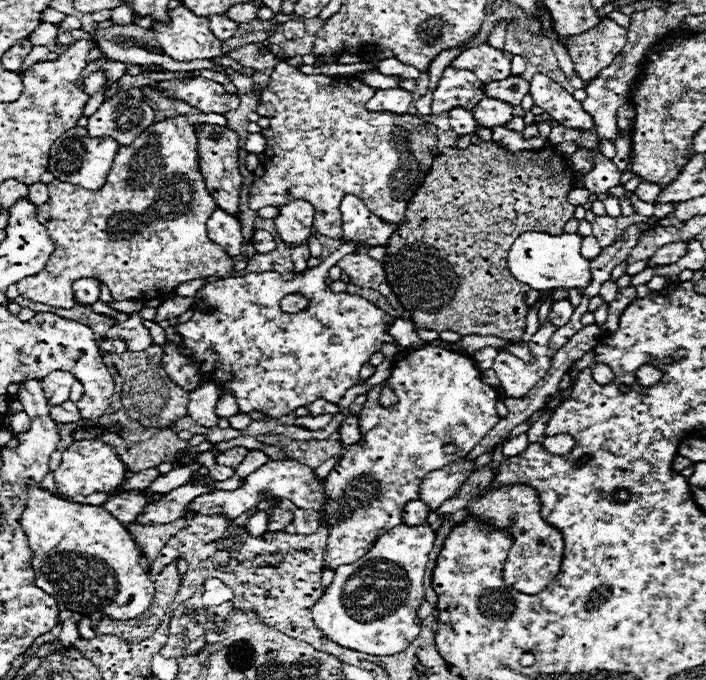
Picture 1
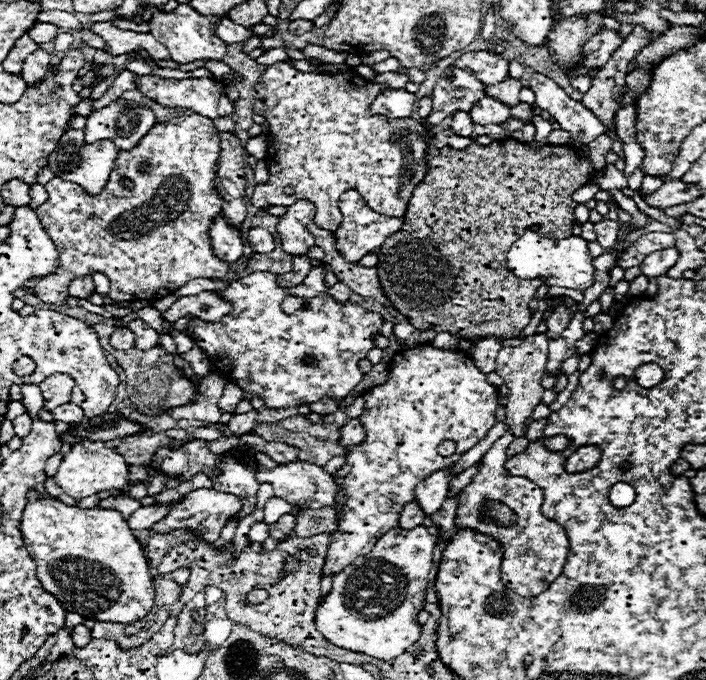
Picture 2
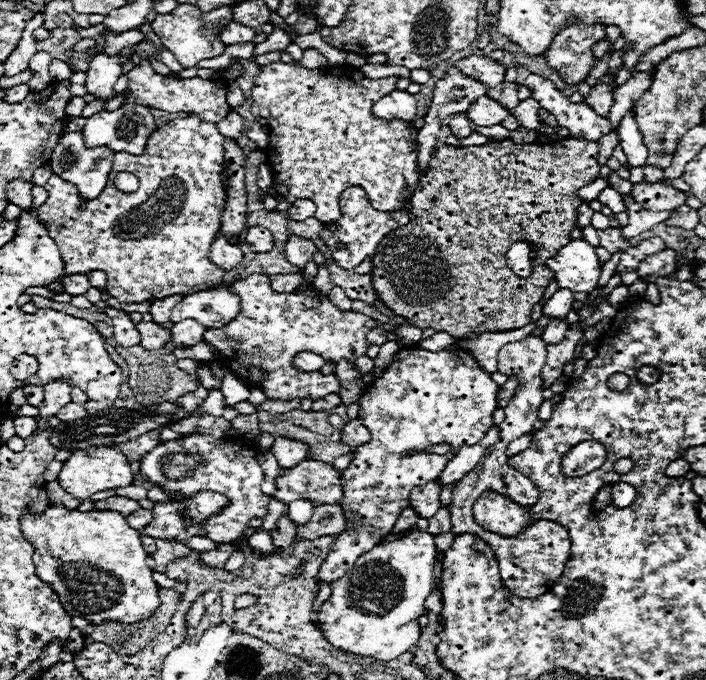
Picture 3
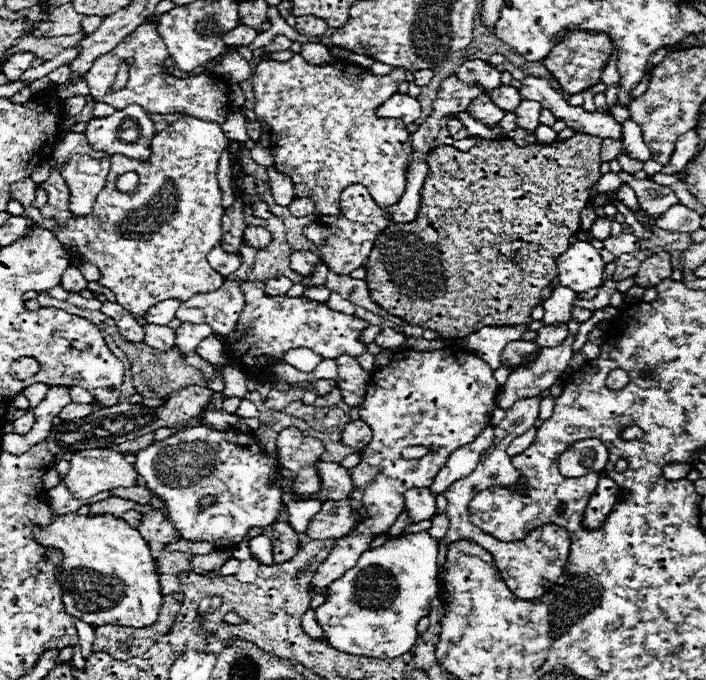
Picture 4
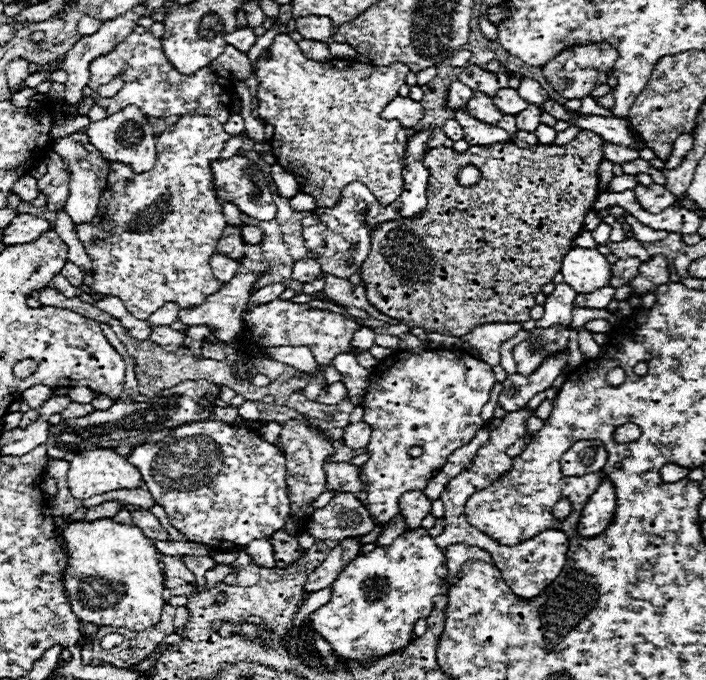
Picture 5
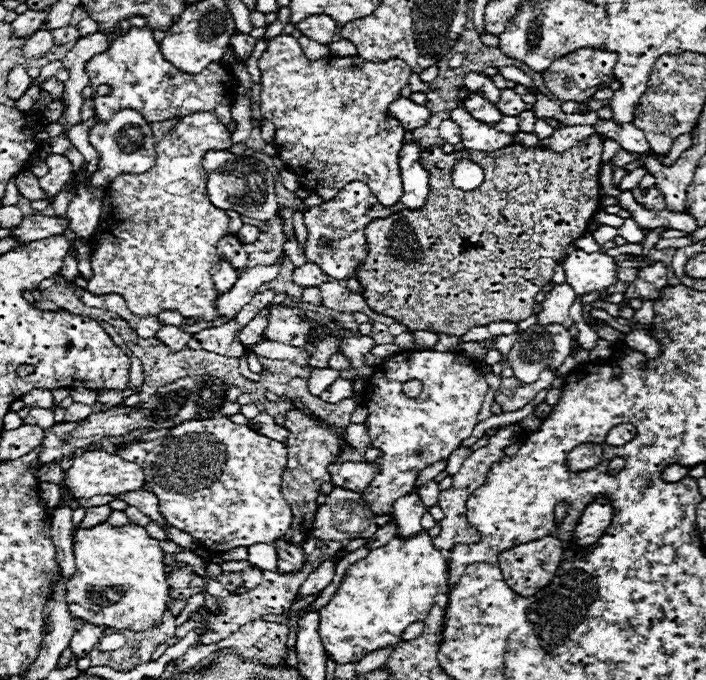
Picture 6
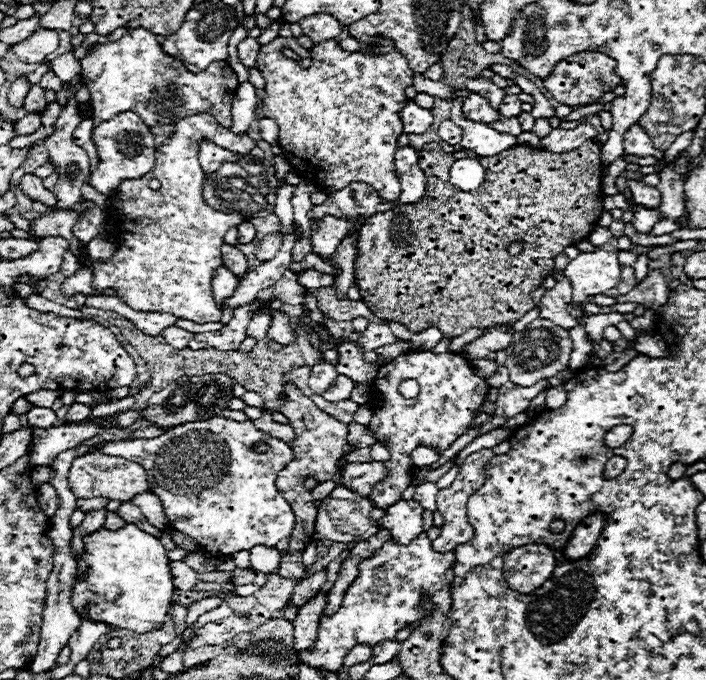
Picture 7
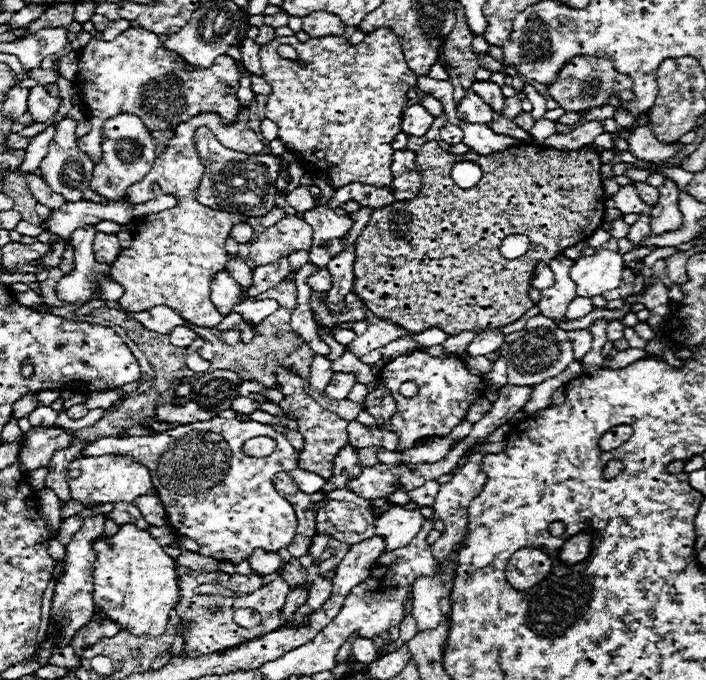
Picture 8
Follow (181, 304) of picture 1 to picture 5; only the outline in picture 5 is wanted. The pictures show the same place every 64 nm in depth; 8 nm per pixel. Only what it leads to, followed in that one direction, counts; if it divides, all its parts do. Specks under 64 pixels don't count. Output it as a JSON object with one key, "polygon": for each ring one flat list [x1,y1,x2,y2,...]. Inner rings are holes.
{"polygon":[[238,274,238,276,234,276,230,282,222,284,222,288,220,288,216,294,208,296,202,304,190,306,190,308,186,308,186,310,180,310,180,314,178,314,180,322,184,322,186,326,206,324,206,326,210,326,210,328,214,330,214,334,216,334,220,340,224,340,224,342,234,342,234,340,238,338,238,334,242,332,242,320,240,320,240,316,242,316,242,312,244,312,244,308,246,308,246,302,248,302,248,298,250,298,250,288,254,286,254,280,256,280,256,278,258,278,256,274]]}

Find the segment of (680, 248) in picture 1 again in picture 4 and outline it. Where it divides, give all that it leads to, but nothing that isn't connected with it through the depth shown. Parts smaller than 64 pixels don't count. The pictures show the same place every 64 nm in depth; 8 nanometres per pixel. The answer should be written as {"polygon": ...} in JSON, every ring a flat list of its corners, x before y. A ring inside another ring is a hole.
{"polygon":[[658,252,640,264,636,272,636,284,640,284,642,288,650,288,650,286,656,286,656,282,662,282,664,278,668,278,670,274,672,274,670,254]]}

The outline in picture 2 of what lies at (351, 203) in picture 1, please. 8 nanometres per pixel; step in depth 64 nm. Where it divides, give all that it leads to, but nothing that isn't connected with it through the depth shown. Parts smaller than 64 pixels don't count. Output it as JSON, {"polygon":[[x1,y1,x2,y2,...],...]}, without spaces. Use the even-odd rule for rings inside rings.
{"polygon":[[348,190,348,192,342,194,340,212,342,212,344,218,342,218,342,224,340,224,340,232,336,232,334,236,338,240,338,244,336,244,338,250,350,262,358,262,368,252,378,250,384,244,384,240,388,236,392,236,396,230,400,230,400,226,404,224,404,218,386,218,386,216,380,216,374,210,370,210,368,204,364,202,364,198,360,198,356,190]]}

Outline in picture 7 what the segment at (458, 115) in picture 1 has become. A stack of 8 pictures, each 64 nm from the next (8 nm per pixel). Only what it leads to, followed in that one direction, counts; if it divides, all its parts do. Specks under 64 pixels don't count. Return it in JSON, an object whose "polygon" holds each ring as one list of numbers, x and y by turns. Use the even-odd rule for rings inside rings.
{"polygon":[[444,120,438,128,438,136,446,142,446,144,460,144,462,140,462,128,456,126,452,120]]}

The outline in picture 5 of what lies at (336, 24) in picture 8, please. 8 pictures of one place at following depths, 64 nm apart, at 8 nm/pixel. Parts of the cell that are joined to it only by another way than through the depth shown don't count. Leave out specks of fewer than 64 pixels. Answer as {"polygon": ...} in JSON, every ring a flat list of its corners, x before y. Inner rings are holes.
{"polygon":[[298,18,296,32,308,40,328,42,332,36,332,22,328,22,328,18]]}

